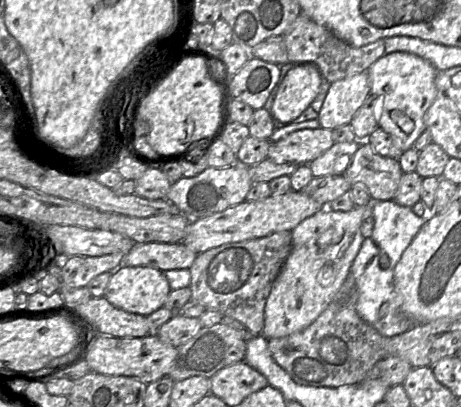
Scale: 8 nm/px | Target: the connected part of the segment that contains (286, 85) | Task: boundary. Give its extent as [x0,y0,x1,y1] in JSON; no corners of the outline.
[264,64,322,125]

